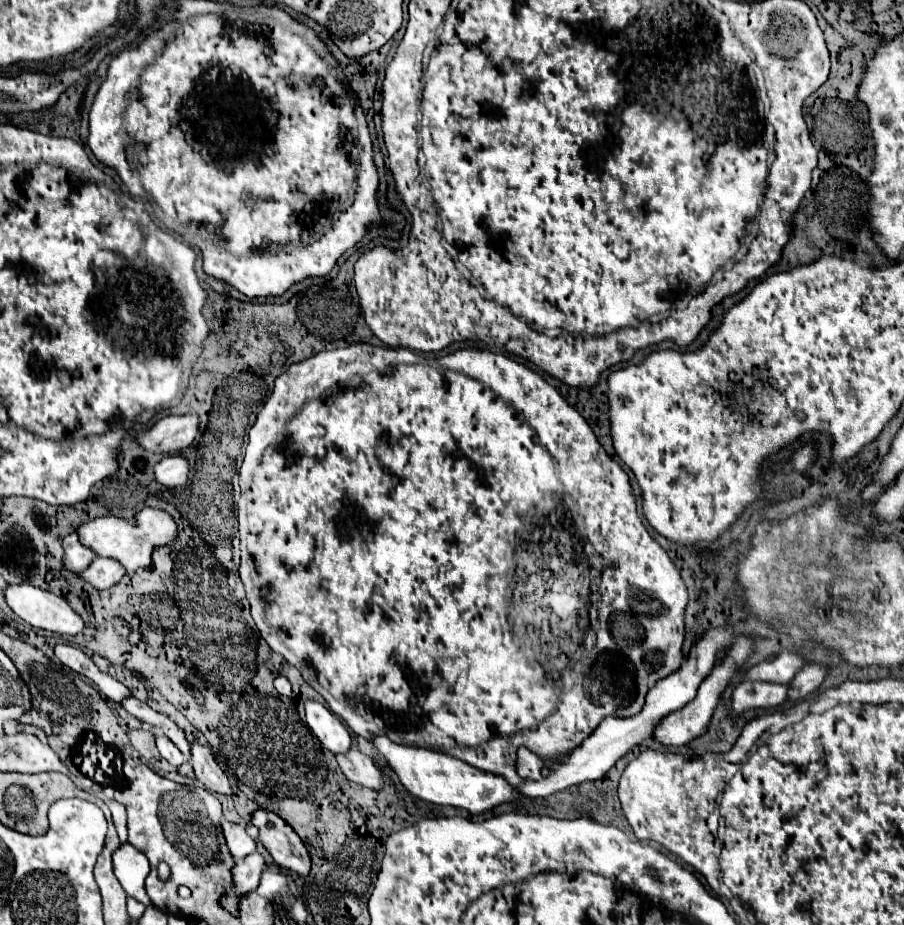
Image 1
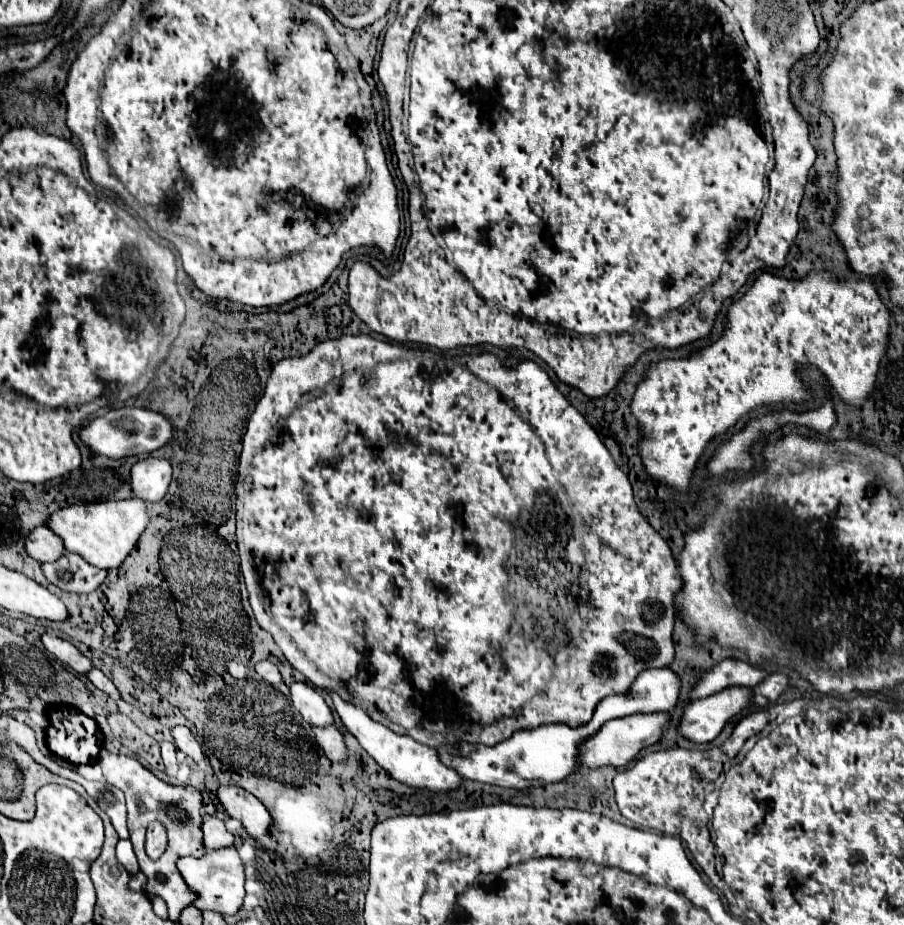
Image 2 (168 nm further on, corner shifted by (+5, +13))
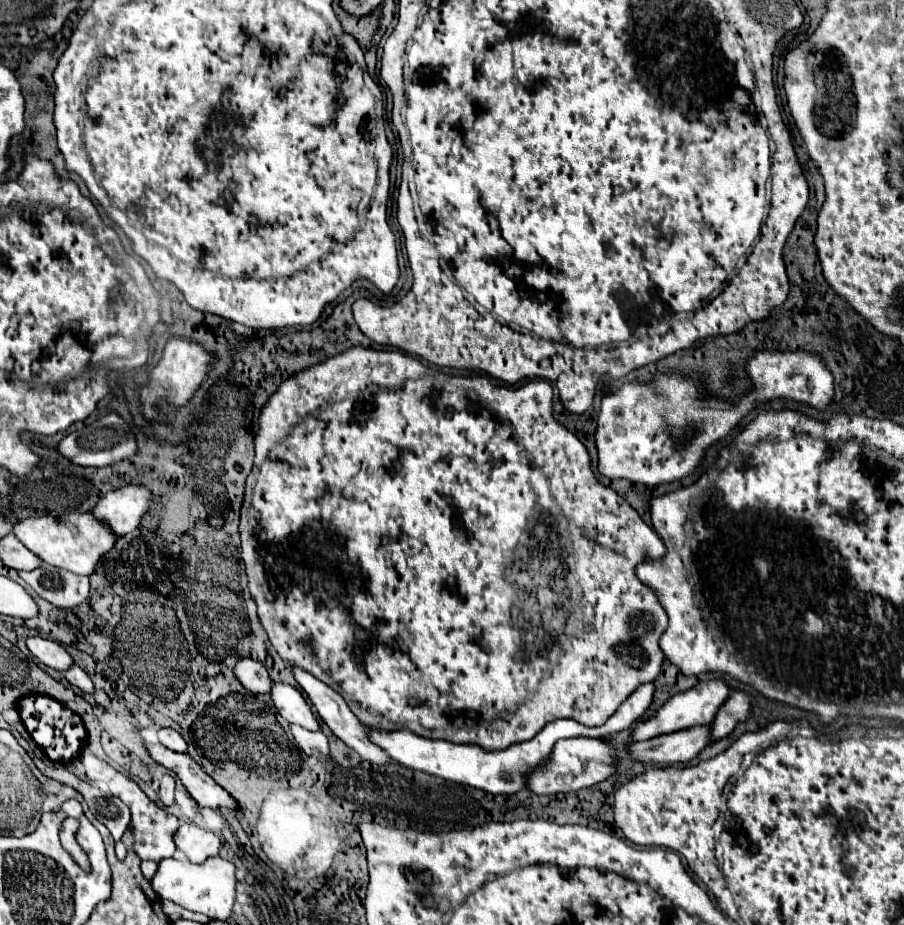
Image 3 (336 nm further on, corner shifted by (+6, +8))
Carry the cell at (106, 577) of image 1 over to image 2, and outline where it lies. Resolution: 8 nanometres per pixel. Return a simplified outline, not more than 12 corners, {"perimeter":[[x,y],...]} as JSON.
{"perimeter":[[77,554],[41,564],[45,580],[71,594],[101,586],[99,570]]}

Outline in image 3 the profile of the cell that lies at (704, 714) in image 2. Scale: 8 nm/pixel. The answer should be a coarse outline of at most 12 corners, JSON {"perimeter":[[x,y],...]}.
{"perimeter":[[710,725],[632,743],[636,761],[692,761],[710,743]]}

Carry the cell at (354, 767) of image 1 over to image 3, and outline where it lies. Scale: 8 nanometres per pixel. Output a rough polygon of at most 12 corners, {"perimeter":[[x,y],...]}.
{"perimeter":[[290,725],[296,743],[306,755],[326,759],[328,737],[322,731],[308,731]]}

